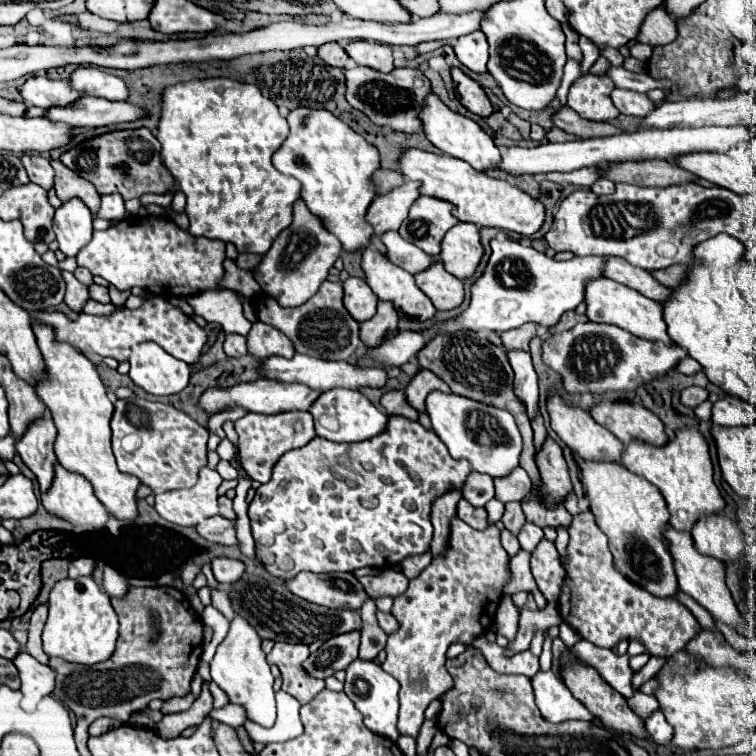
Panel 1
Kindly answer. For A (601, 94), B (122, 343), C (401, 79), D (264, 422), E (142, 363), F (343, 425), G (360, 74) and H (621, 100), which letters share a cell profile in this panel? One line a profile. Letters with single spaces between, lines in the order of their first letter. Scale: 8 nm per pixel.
A
B
C G
D
E
F
H

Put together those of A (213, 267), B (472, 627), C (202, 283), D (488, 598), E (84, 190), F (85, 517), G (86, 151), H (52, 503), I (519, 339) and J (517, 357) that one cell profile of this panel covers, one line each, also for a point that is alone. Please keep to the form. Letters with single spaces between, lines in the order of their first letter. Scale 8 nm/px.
A C
B D
E
F H
G
I
J

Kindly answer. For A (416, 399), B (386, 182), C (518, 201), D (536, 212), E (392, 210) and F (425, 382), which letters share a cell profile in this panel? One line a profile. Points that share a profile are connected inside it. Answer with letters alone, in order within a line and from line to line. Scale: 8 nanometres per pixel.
A F
B
C D
E

